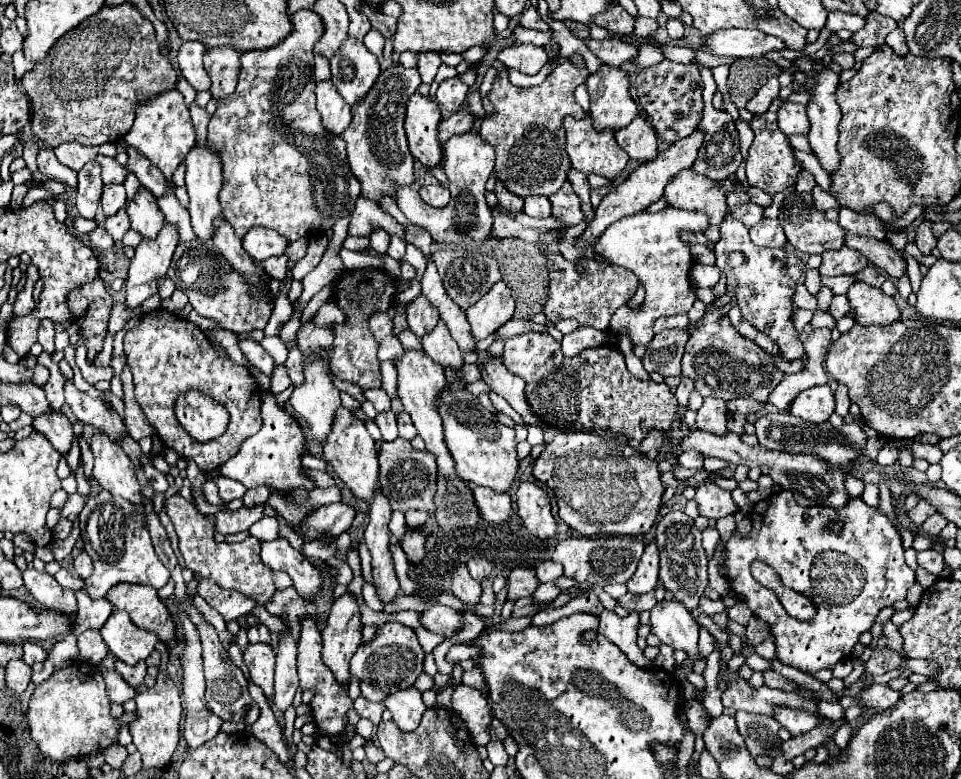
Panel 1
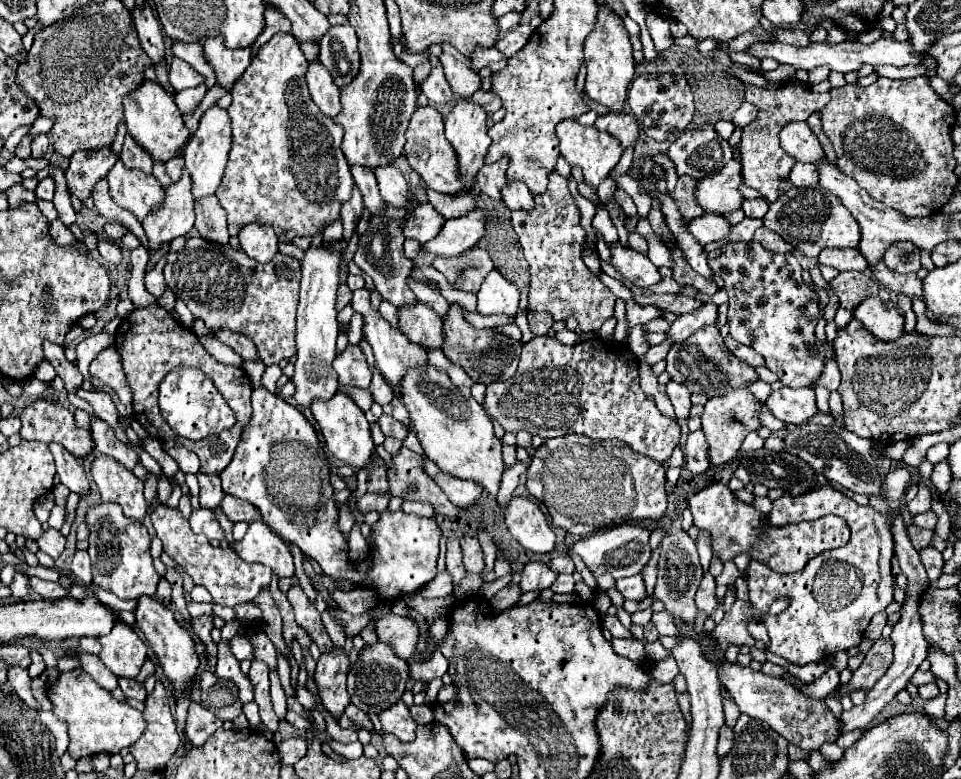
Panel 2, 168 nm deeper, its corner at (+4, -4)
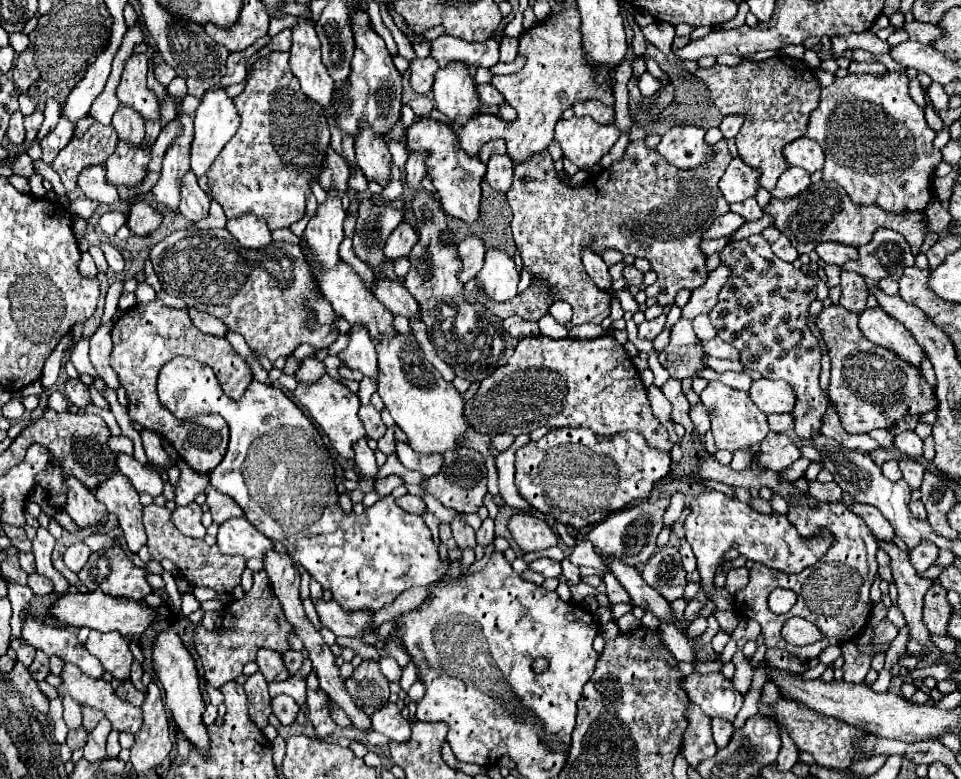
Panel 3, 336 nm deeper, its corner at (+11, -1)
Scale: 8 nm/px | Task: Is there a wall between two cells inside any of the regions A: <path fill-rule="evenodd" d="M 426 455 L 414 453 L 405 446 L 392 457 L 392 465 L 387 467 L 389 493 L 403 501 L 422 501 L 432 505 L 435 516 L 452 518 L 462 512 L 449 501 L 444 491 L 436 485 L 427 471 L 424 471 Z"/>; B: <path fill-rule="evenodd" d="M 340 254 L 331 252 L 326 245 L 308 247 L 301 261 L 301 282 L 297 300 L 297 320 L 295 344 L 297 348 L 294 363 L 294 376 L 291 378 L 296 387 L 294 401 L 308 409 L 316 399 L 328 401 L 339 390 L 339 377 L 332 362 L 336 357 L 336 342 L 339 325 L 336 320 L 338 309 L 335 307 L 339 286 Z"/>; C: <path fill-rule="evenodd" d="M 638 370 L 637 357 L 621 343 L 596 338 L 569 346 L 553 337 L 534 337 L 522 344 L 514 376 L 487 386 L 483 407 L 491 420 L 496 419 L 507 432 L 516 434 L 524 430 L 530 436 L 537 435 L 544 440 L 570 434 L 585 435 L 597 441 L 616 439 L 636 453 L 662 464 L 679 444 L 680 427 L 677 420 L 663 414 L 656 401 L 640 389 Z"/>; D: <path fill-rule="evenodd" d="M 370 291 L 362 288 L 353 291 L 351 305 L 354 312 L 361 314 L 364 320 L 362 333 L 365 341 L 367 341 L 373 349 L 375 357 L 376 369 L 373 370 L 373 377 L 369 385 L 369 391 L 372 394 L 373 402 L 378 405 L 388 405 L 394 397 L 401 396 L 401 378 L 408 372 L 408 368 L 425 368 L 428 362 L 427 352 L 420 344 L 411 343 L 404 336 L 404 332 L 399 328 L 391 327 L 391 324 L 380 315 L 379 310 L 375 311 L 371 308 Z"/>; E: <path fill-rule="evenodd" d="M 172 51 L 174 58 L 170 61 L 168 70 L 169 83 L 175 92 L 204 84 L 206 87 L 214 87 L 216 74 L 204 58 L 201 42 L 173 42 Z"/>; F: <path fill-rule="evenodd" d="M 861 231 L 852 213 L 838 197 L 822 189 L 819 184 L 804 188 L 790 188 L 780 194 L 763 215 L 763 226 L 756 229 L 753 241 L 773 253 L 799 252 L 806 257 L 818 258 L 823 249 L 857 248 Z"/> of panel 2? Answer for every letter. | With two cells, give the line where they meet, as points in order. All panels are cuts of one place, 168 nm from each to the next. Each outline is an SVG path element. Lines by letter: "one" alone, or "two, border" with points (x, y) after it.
A: one
B: one
C: one
D: two, border (376, 369), (383, 376), (385, 383), (395, 396)
E: two, border (174, 56), (187, 62), (202, 76), (205, 83)
F: two, border (763, 226), (774, 230), (792, 250)

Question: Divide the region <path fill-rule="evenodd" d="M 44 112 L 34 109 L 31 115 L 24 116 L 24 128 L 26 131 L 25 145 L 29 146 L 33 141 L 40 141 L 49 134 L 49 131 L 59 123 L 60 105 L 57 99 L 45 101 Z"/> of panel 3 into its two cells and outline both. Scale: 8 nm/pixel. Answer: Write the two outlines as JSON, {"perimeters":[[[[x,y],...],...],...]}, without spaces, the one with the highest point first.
{"perimeters":[[[[48,99],[44,103],[44,121],[39,127],[36,141],[43,140],[49,134],[49,131],[59,123],[60,105],[58,105],[57,99]]],[[[34,109],[31,115],[24,116],[24,128],[26,131],[25,145],[29,146],[33,141],[36,141],[39,127],[43,124],[44,112]]]]}

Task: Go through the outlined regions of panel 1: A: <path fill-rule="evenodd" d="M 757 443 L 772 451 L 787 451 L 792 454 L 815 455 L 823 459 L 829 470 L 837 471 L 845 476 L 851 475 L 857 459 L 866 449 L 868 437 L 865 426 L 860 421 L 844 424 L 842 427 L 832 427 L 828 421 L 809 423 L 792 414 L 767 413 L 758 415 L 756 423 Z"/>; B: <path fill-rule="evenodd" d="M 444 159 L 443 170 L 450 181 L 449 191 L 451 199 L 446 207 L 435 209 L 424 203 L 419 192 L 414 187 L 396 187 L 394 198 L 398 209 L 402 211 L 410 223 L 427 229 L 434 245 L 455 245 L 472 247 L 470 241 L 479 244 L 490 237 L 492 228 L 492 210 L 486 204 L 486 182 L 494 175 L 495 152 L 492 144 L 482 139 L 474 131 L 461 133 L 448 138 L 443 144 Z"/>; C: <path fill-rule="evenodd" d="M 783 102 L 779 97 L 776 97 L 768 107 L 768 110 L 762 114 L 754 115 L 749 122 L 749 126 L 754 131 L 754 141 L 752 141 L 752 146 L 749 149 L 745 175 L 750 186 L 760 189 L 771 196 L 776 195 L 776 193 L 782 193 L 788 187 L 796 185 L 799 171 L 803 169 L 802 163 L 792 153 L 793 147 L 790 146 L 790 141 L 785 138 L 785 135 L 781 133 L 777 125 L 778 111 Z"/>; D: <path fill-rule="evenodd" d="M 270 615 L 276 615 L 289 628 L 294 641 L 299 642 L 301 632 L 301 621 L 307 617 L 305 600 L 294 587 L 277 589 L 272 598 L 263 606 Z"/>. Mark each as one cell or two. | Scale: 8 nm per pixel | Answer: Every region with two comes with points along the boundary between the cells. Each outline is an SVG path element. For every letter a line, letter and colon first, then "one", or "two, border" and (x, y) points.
A: one
B: one
C: one
D: one

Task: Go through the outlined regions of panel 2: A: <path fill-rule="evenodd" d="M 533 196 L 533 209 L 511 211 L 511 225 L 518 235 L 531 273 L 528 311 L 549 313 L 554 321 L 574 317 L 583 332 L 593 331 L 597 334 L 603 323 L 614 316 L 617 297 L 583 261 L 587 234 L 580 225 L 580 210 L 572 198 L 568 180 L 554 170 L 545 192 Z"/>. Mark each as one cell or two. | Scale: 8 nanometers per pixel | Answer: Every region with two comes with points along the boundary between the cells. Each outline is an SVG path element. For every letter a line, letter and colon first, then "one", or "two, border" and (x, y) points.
A: one

